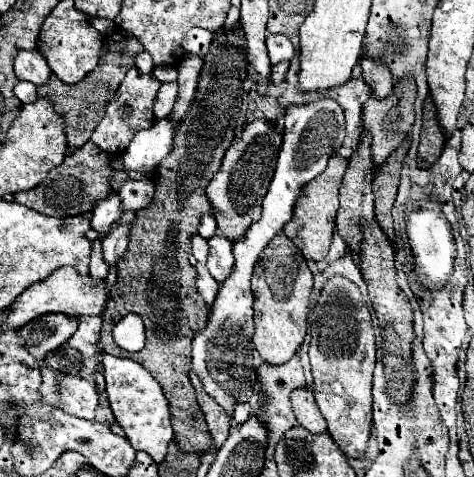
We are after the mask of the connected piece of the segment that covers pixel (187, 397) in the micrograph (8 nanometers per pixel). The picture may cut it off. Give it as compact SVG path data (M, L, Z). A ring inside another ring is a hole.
M237 25L231 31L215 35L213 45L211 45L209 53L205 55L199 89L195 93L195 99L193 99L185 119L181 121L181 133L177 133L173 153L161 163L161 169L157 169L157 173L153 173L153 185L155 185L153 203L135 213L133 225L129 229L129 249L127 249L125 257L117 265L117 283L115 283L115 287L111 291L111 297L109 297L109 301L105 305L105 311L103 311L103 329L101 329L103 349L107 353L117 355L117 357L135 359L137 363L141 363L155 377L155 381L161 385L161 389L163 389L163 393L165 393L165 397L169 401L175 439L179 443L179 449L185 451L185 453L205 451L211 445L211 435L207 431L207 423L203 419L203 413L201 413L199 403L195 399L193 383L189 379L189 373L191 373L189 345L191 345L193 333L197 329L203 329L205 321L209 317L209 307L207 307L205 299L199 295L197 285L195 285L197 269L189 263L189 253L191 253L189 239L191 239L191 235L197 233L201 215L211 211L211 203L207 199L205 189L207 189L209 181L213 179L213 175L219 171L223 155L225 155L227 147L231 145L231 141L235 139L235 119L239 117L241 93L243 93L241 87L243 87L245 77L247 77L247 49L245 49L243 31ZM127 313L137 313L145 323L147 345L139 353L129 353L129 351L121 349L113 341L111 321L117 323Z

